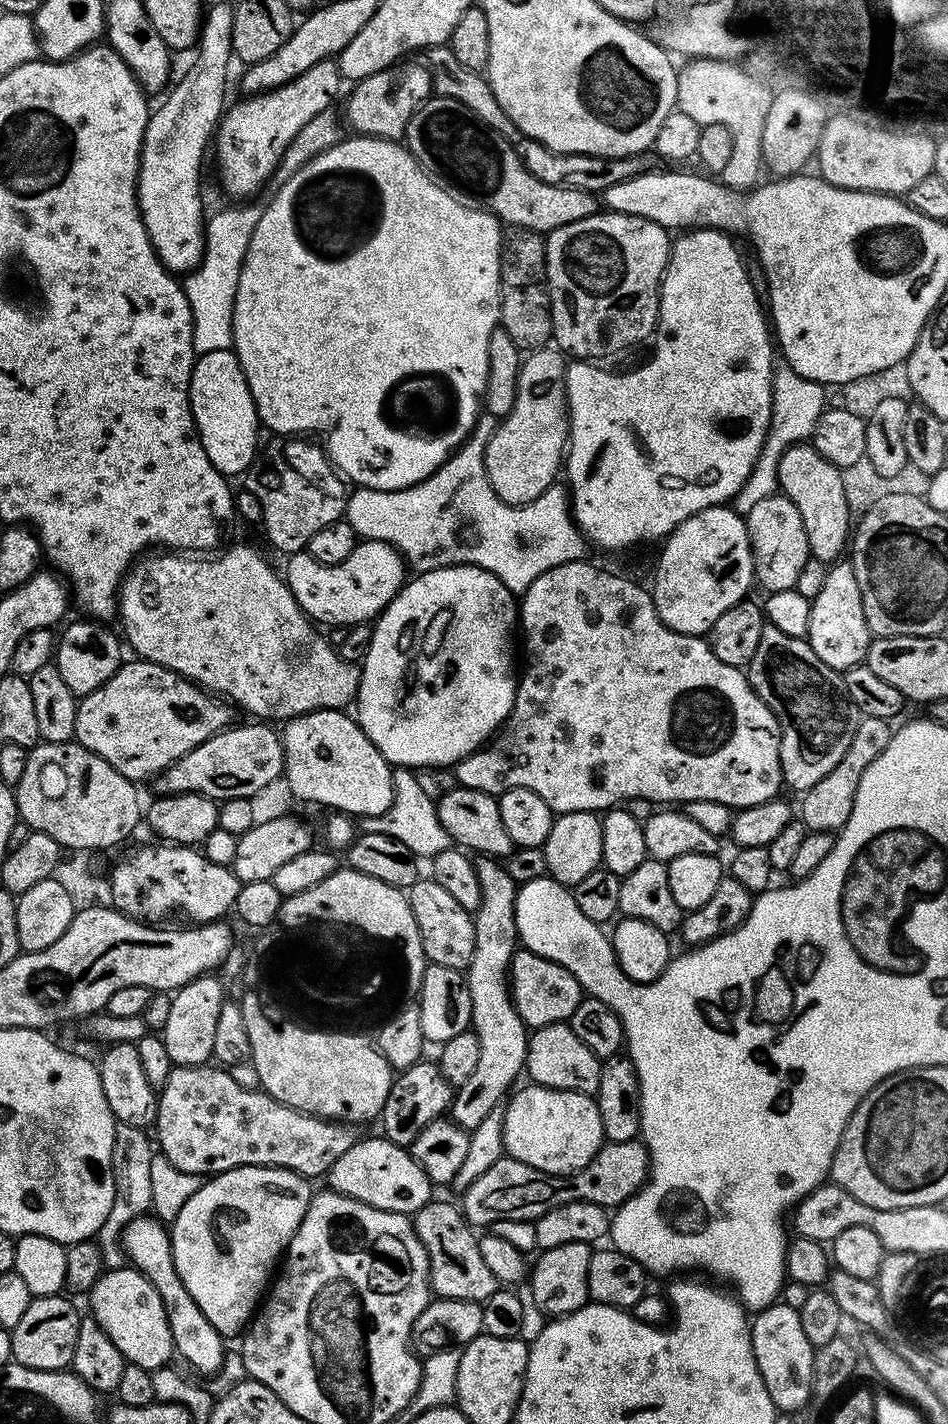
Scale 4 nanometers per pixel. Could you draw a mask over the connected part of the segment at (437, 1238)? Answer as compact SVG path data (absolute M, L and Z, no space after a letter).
M434 1198L426 1206L422 1206L422 1210L418 1210L411 1217L414 1230L418 1234L418 1238L422 1242L422 1246L428 1255L428 1282L431 1291L442 1300L474 1300L482 1302L486 1298L490 1298L490 1294L494 1294L497 1290L497 1282L494 1273L486 1266L486 1261L482 1259L482 1250L480 1249L480 1241L473 1225L464 1219L463 1211L459 1207L456 1208L452 1204L440 1198Z

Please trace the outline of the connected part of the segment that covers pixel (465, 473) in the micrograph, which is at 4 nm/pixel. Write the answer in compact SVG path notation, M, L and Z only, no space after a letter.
M487 414L481 415L480 419L476 421L476 427L473 428L471 436L456 449L455 452L449 456L448 461L438 469L434 474L430 474L422 482L418 482L409 488L399 488L398 490L374 490L373 488L355 489L356 493L349 495L346 500L346 518L350 522L350 526L354 526L357 537L364 540L377 540L378 542L386 542L390 546L394 546L399 550L400 555L404 557L407 567L413 573L419 574L421 572L429 572L435 568L453 568L455 564L473 564L482 570L486 570L490 574L494 574L500 581L505 584L514 594L523 594L528 588L530 582L534 582L534 578L538 578L542 574L546 574L546 570L550 570L554 566L562 566L571 560L585 559L584 547L586 541L584 533L576 526L575 520L572 518L572 509L570 507L570 496L563 487L553 486L548 491L542 493L538 498L534 498L532 504L507 504L502 502L494 494L494 490L488 481L486 474L486 466L484 465L484 451L488 445L488 439L494 434L498 420L497 417L489 416Z

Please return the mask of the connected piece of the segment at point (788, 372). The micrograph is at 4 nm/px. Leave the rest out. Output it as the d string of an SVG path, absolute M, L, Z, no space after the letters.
M783 362L775 365L772 373L772 417L768 427L768 436L760 451L758 462L746 478L742 490L738 490L734 507L737 512L746 514L756 503L762 502L762 498L770 498L777 495L780 483L778 482L778 466L782 454L790 446L807 441L812 435L814 426L818 426L818 418L825 410L824 401L825 385L814 382L810 378L802 378L798 370L794 370Z

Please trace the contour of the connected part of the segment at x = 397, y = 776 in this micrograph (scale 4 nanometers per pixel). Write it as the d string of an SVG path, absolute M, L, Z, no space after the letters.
M397 768L392 771L392 800L390 806L376 816L364 816L359 819L358 828L364 833L380 833L394 837L415 853L417 857L433 858L448 848L454 841L450 833L438 818L435 801L429 798L417 776L409 768Z

